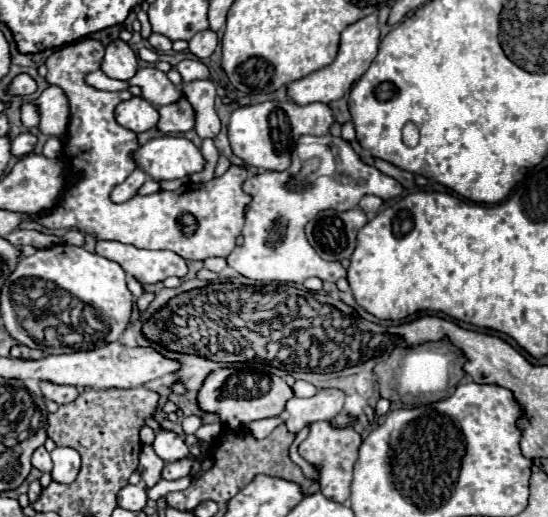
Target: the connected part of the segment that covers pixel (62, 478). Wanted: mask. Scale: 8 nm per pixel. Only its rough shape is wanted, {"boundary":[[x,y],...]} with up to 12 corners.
{"boundary":[[55,446],[53,480],[73,482],[81,456],[69,446]]}

